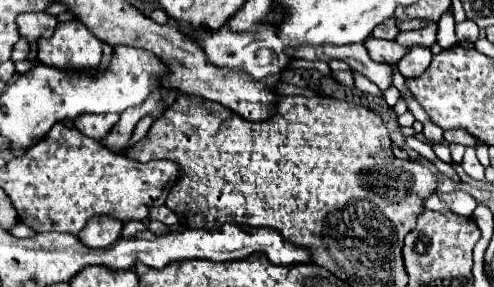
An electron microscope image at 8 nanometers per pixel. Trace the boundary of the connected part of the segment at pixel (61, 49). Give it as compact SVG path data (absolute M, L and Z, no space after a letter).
M80 20L60 22L50 38L38 42L38 58L56 68L96 68L102 58L102 42Z

